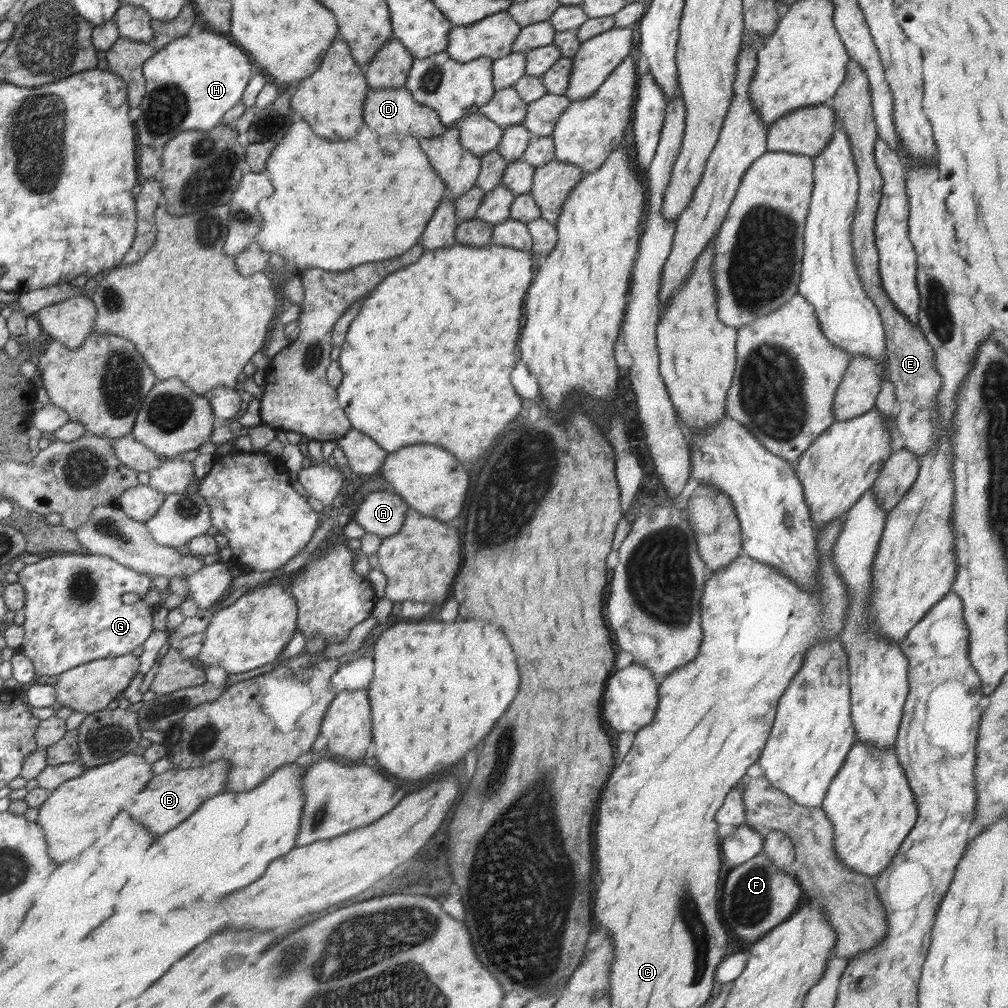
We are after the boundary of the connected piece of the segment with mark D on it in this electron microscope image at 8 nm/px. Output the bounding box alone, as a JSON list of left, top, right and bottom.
[364,86,447,146]

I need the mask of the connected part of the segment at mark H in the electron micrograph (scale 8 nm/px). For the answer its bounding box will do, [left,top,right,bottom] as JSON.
[130,31,252,147]

